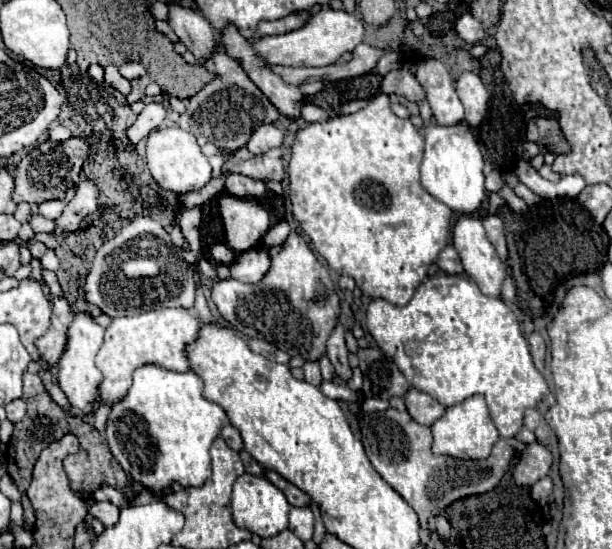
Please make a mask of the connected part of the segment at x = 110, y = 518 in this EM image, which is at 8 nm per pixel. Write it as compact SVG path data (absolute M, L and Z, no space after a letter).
M95 502L95 504L89 508L89 512L91 512L95 518L99 518L99 520L105 524L105 528L117 524L117 520L119 520L119 508L113 506L111 502Z

